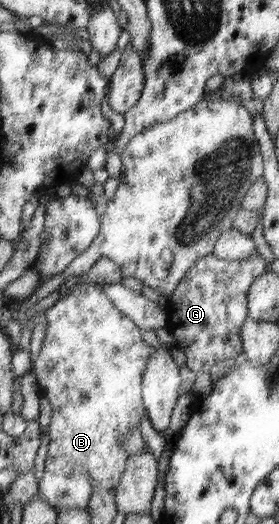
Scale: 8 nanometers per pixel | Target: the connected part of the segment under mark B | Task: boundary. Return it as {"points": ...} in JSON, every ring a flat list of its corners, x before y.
{"points":[[80,282,62,298,44,311,47,318,46,335,37,360,32,362,39,397,47,398,51,406,49,422,49,450,44,470,53,474,72,474,76,464,90,471,93,492,98,486,112,486,113,491,122,480,122,474,129,464,129,452,120,445,120,438,132,429,140,427,146,410,141,400,141,378,153,348,143,340,139,326,115,307,97,283]]}

